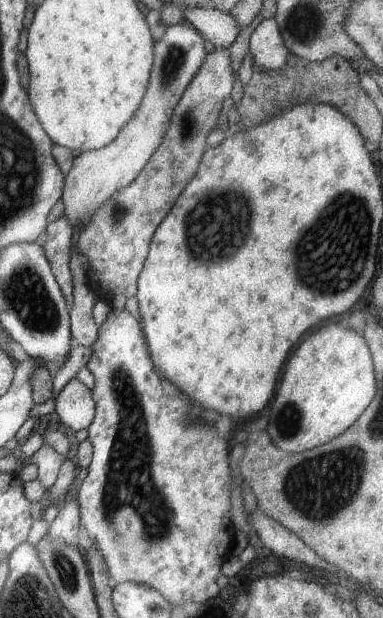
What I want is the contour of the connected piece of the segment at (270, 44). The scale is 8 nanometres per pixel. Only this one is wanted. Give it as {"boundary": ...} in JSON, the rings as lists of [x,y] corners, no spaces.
{"boundary":[[[265,19],[253,31],[250,41],[251,55],[254,65],[264,69],[283,69],[289,51],[285,49],[285,43],[279,33],[279,25],[275,19]]]}

